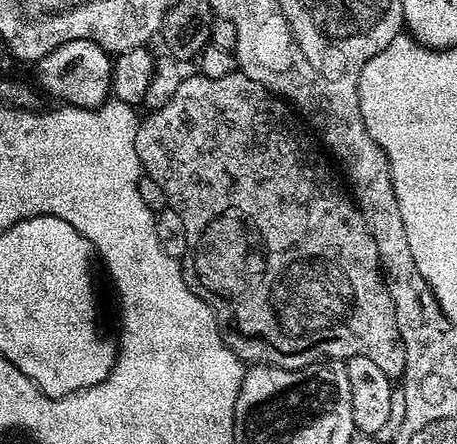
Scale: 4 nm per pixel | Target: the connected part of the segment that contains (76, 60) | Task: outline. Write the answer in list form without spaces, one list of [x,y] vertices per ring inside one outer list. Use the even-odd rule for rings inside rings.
[[[68,40],[68,44],[60,44],[60,48],[48,52],[36,63],[37,85],[47,95],[55,94],[59,103],[92,110],[101,107],[111,97],[111,65],[111,55],[100,44],[92,40]]]

